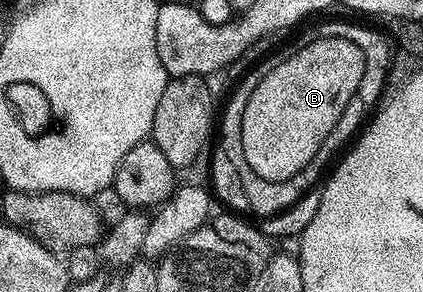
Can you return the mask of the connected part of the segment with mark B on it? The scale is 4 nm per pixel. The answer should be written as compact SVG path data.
M321 39L315 41L315 46L308 46L302 54L296 55L290 62L283 63L283 66L275 70L275 73L259 86L259 90L255 91L255 97L247 108L244 122L246 149L243 152L250 159L252 167L267 178L286 178L290 175L294 179L298 174L304 173L326 136L338 127L338 121L346 104L360 93L361 70L362 59L359 50L351 46L350 42Z

